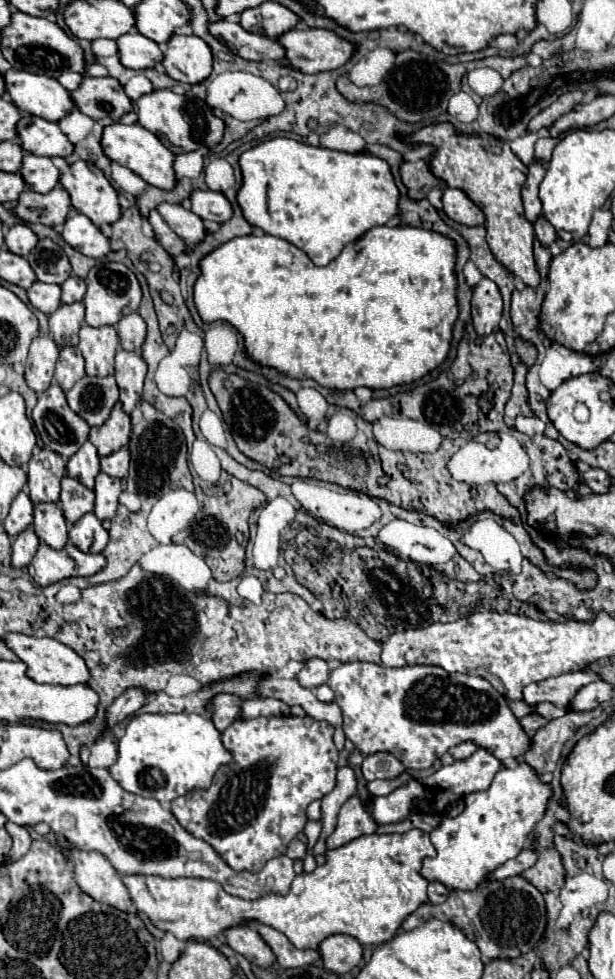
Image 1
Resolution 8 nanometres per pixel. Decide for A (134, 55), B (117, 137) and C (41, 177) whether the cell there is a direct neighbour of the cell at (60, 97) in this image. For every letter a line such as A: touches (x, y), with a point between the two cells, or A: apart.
A: apart
B: apart
C: apart

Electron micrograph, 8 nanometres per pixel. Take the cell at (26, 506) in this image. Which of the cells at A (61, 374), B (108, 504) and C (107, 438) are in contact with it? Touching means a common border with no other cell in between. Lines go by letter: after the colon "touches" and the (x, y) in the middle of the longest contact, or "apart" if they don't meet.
A: apart
B: apart
C: apart

